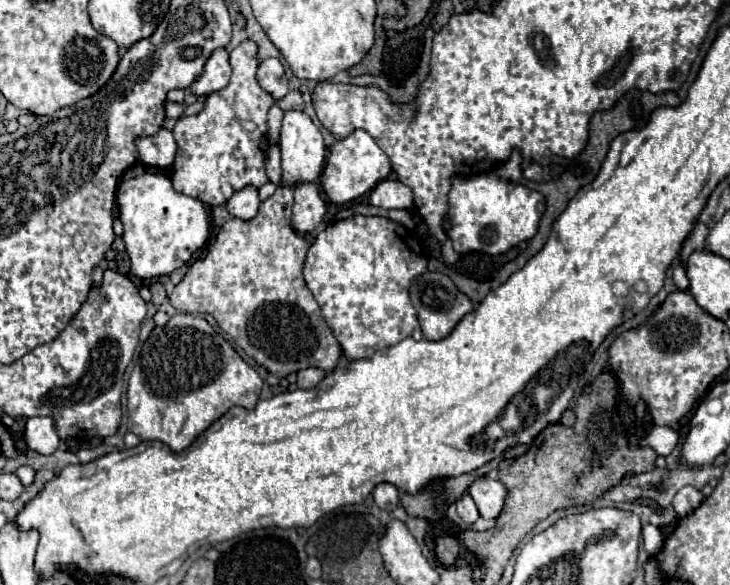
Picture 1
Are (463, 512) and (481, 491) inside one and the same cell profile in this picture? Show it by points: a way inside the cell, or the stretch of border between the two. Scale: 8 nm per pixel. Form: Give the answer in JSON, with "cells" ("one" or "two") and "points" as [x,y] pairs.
{"cells":"two","points":[[469,491],[469,493],[472,495],[472,498],[474,499],[474,502],[476,503],[476,506],[478,507],[481,517]]}

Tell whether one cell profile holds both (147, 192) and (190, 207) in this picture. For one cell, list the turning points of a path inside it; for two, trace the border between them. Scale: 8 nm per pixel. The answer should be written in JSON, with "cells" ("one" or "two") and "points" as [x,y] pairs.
{"cells":"one","points":[[170,202]]}

